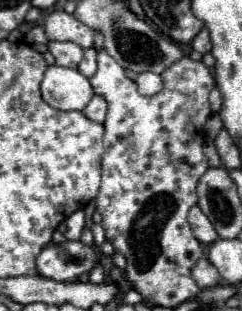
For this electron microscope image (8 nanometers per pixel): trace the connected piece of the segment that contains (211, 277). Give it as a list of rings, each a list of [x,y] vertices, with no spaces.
[[[198,259],[196,265],[192,267],[192,279],[196,281],[196,285],[200,289],[208,289],[208,287],[216,287],[222,283],[220,273],[216,271],[216,267],[212,267],[212,263],[208,259]]]

